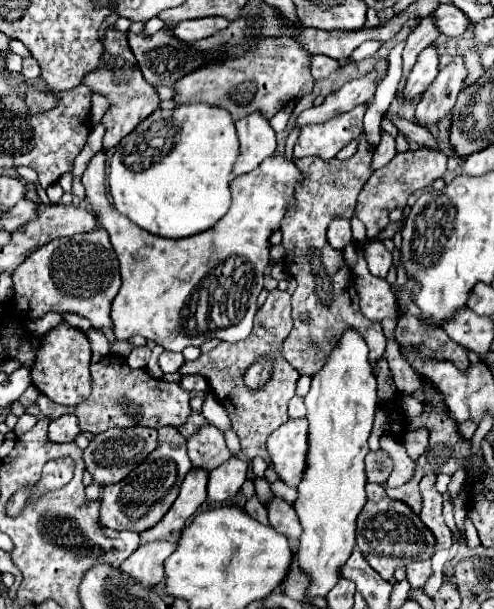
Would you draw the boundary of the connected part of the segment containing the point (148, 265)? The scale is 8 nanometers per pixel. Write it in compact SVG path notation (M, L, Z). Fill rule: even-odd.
M100 151L90 159L82 185L96 217L110 235L120 263L122 287L110 311L116 339L142 335L168 351L182 351L188 345L200 347L206 339L228 343L246 339L252 331L256 299L264 287L264 271L270 263L270 235L280 229L286 209L294 203L294 187L302 181L294 161L270 157L254 171L234 177L230 183L232 205L214 227L184 239L164 239L148 235L148 231L130 223L108 203L104 157L104 151ZM202 293L208 293L206 301L200 299Z

